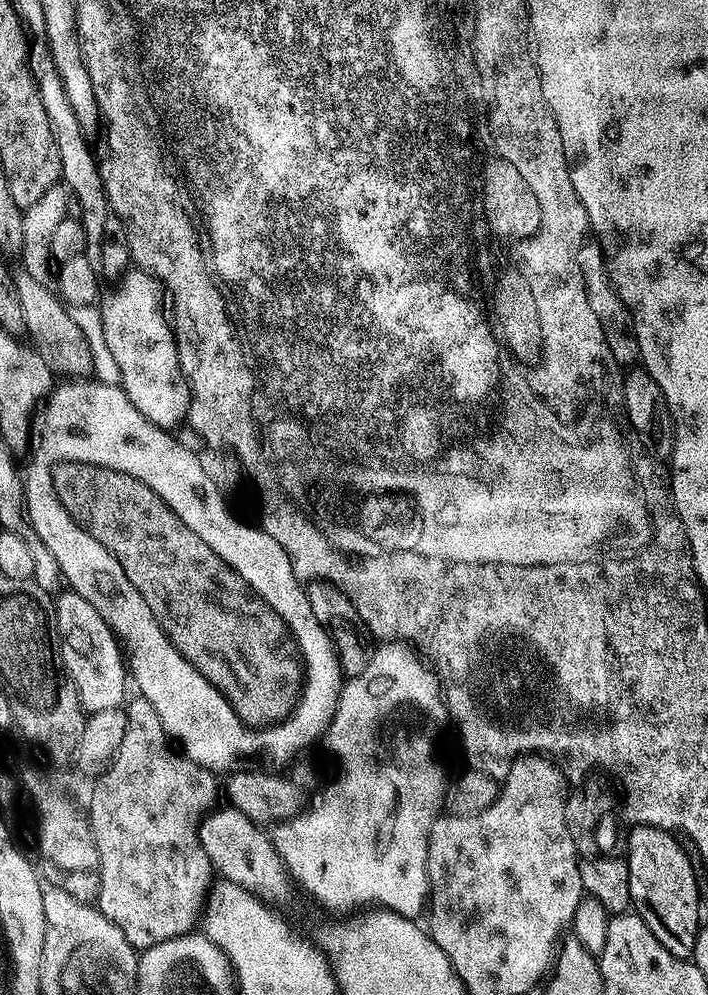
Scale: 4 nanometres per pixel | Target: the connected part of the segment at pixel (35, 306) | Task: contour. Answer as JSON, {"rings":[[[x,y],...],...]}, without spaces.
{"rings":[[[22,266],[12,273],[14,286],[18,286],[18,299],[22,301],[23,331],[28,332],[27,339],[40,351],[42,358],[53,373],[66,378],[84,378],[91,373],[92,357],[88,354],[88,344],[78,330],[78,322],[74,322],[71,311],[63,300],[48,284],[38,282]]]}

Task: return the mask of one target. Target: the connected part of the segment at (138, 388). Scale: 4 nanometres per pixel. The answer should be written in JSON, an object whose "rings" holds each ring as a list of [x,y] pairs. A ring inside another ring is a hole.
{"rings":[[[139,270],[125,272],[119,284],[116,297],[100,308],[102,334],[106,334],[106,346],[110,346],[114,362],[118,362],[119,387],[134,402],[138,414],[154,422],[154,426],[176,430],[188,419],[192,393],[178,362],[172,325],[166,315],[165,289],[155,276]]]}

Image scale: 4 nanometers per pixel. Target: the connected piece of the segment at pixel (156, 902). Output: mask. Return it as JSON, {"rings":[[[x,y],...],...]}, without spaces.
{"rings":[[[139,694],[133,695],[127,701],[126,711],[128,713],[126,735],[122,737],[122,746],[118,746],[118,754],[112,759],[110,767],[95,781],[96,789],[92,792],[90,823],[92,825],[92,837],[98,846],[98,862],[100,863],[100,894],[98,897],[100,913],[110,922],[114,922],[114,926],[118,926],[118,930],[122,930],[122,934],[126,934],[126,942],[130,942],[132,948],[143,950],[150,946],[158,946],[158,942],[166,942],[170,938],[187,936],[195,929],[192,928],[195,924],[197,927],[198,919],[204,909],[204,902],[214,882],[212,863],[210,858],[206,858],[206,850],[202,850],[200,845],[200,821],[204,819],[209,809],[217,803],[215,800],[218,776],[217,773],[198,766],[193,760],[177,751],[168,731],[162,726],[162,718],[158,718],[158,710],[154,710],[154,706],[146,697]]]}

